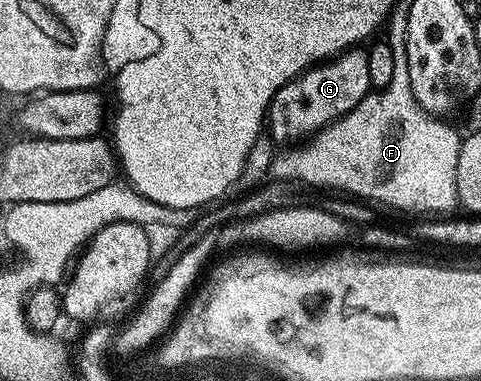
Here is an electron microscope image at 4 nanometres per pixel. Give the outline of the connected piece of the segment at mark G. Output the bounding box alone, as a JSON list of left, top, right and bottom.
[274,47,372,130]

